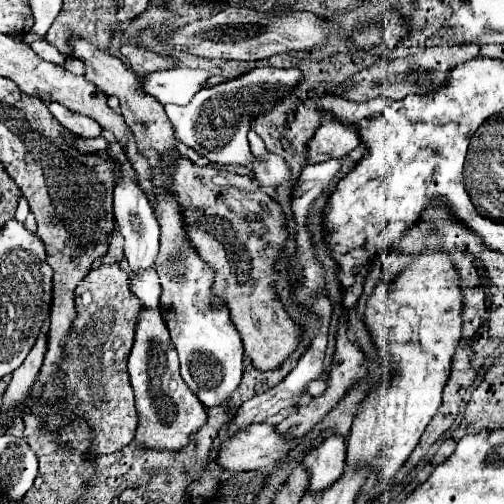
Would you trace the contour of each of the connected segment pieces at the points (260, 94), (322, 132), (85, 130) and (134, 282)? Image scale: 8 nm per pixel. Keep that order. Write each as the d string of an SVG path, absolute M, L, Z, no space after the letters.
M254 69L242 77L236 77L234 81L220 83L216 87L204 87L200 89L194 99L184 105L166 105L166 115L170 123L174 125L176 137L194 149L198 155L206 157L212 165L242 165L250 167L254 177L262 187L278 187L282 181L290 179L290 169L286 167L286 161L282 161L280 155L266 153L262 159L256 159L250 151L246 133L254 117L260 113L272 109L294 85L298 83L302 73L298 69Z
M326 119L322 127L316 131L314 139L308 143L306 159L310 165L322 163L328 159L342 159L358 145L360 145L360 137L352 125Z
M50 103L48 109L50 109L50 113L60 121L60 125L62 125L66 131L70 131L72 135L84 137L84 139L100 137L102 127L100 127L94 119L90 119L90 117L86 117L86 115L80 115L80 113L74 113L74 111L62 107L60 103Z
M140 269L130 275L130 289L142 301L144 307L158 309L160 299L160 281L154 269Z

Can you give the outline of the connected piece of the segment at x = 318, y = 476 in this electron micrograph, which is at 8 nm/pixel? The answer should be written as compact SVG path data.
M342 435L326 437L316 449L312 449L302 465L310 473L310 491L322 491L334 485L342 475L346 459L346 439Z

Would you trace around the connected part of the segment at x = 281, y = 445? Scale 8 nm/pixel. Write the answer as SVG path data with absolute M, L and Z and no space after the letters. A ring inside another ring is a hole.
M268 423L250 425L228 437L218 451L218 465L226 471L264 471L280 463L298 443L274 433Z

